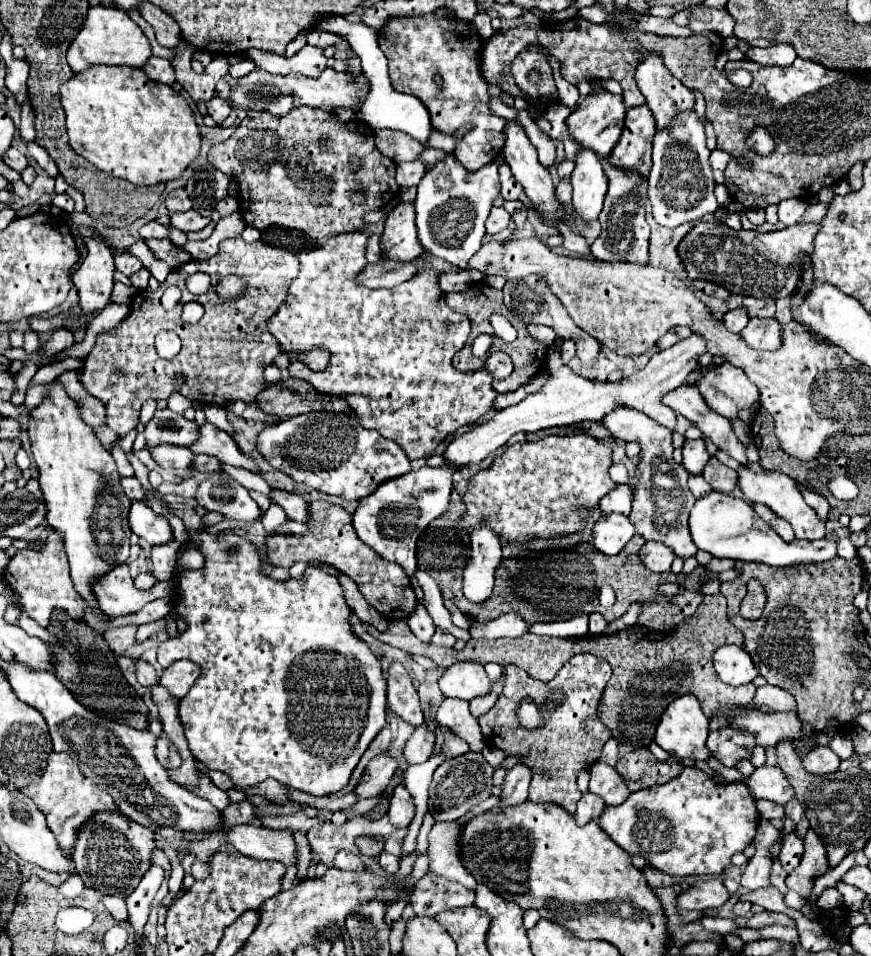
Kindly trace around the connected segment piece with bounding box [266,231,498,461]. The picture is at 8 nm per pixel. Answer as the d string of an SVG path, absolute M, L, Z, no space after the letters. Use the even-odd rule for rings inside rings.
M342 233L328 239L322 247L302 253L298 257L302 265L300 275L292 281L286 301L266 319L266 329L284 351L304 351L310 347L328 349L332 359L326 371L312 371L302 361L292 359L292 377L312 383L316 391L344 397L358 413L362 427L376 429L382 437L396 441L412 461L418 461L428 457L460 427L474 425L480 417L492 411L498 393L492 389L490 381L480 381L480 377L452 367L454 353L464 347L470 335L470 321L466 315L460 315L446 305L444 293L436 285L436 271L418 271L410 281L392 289L370 289L358 283L358 275L368 265L366 241L366 233Z

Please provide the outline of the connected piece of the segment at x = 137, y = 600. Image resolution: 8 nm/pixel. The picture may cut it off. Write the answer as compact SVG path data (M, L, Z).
M128 565L114 567L94 585L94 593L100 603L100 609L110 617L124 617L136 613L148 601L171 597L172 591L174 591L172 581L158 582L148 591L136 589Z

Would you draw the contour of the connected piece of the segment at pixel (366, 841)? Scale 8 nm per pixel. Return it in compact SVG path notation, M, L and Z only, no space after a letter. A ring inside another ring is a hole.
M358 837L356 845L358 845L362 855L374 857L374 855L380 855L384 851L384 837Z

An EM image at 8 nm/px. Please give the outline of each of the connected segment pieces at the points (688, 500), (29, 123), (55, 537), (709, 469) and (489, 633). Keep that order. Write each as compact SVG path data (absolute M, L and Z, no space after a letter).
M614 407L608 415L604 415L602 425L608 429L608 433L624 443L638 443L640 445L640 463L636 465L636 475L632 477L632 513L630 521L636 527L636 533L640 533L648 541L662 541L666 543L678 557L686 559L696 555L696 545L692 543L690 531L688 531L688 515L694 507L696 497L688 489L688 471L674 463L672 459L672 435L670 431L650 419L648 415L640 411L632 411L632 407Z
M22 103L22 125L20 125L20 135L26 141L32 141L34 135L34 115L32 115L32 107L30 103Z
M52 531L48 535L48 543L42 551L34 549L22 549L18 551L12 561L6 567L4 573L6 581L14 587L14 591L20 595L20 603L28 611L28 615L42 627L48 627L48 619L52 609L64 609L68 611L74 619L82 619L82 613L86 609L86 603L82 597L76 593L70 576L70 567L62 535L58 531Z
M712 457L708 461L702 475L710 483L710 487L720 491L720 493L732 493L736 489L736 483L738 483L738 473L732 471L730 467L722 465L716 457Z
M506 613L490 623L472 623L470 635L472 639L498 639L498 637L520 637L528 629L528 623L522 621L516 613Z

